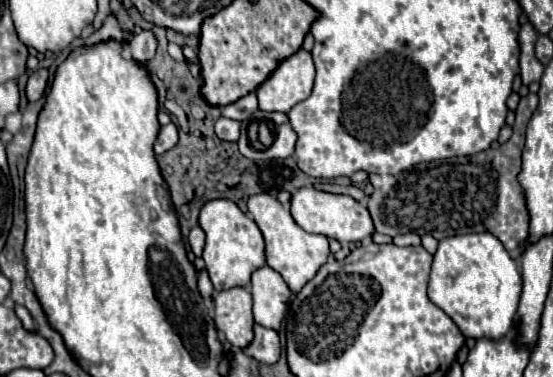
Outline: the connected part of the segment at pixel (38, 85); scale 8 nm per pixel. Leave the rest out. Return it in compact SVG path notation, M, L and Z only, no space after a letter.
M40 67L28 79L28 85L26 85L26 97L28 97L28 101L38 101L44 95L46 85L48 85L48 69Z

